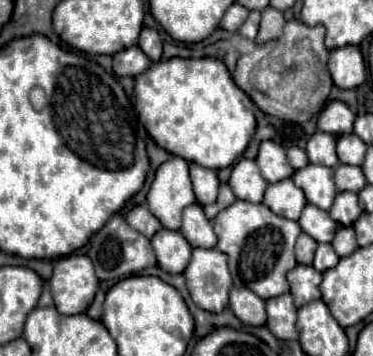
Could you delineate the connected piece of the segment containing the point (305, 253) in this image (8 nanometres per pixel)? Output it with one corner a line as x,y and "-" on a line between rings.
301,233
299,239
297,239
297,245
295,245
297,263
311,265
313,263
313,255
315,255
315,247
317,247
317,241
313,237
309,237
307,233

